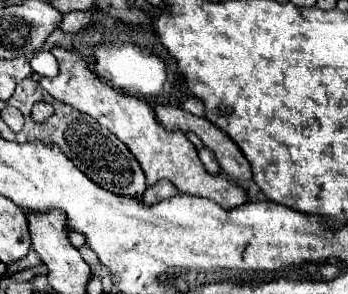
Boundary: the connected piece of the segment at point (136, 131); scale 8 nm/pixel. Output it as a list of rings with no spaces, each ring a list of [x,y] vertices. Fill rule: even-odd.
[[[55,48],[53,56],[59,62],[59,74],[55,78],[41,78],[41,86],[55,100],[93,116],[101,126],[105,126],[109,132],[119,136],[119,140],[131,150],[131,154],[141,164],[149,186],[153,186],[159,180],[169,180],[179,192],[209,198],[217,202],[219,206],[223,206],[225,210],[237,208],[247,202],[247,192],[237,182],[229,180],[227,176],[209,174],[205,166],[201,164],[195,146],[185,138],[185,134],[167,132],[155,120],[155,112],[147,102],[141,102],[137,96],[125,96],[113,90],[109,84],[101,82],[93,74],[89,64],[83,64],[85,58],[81,58],[77,52]]]

